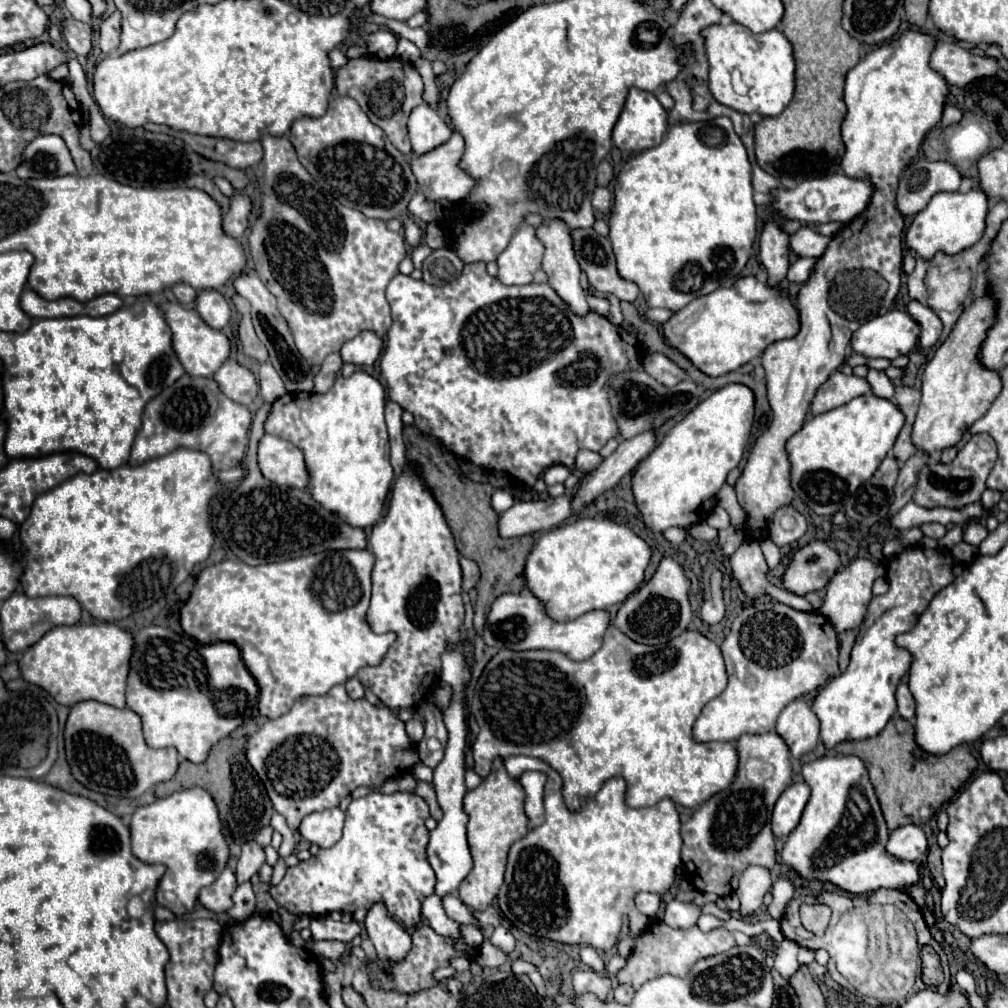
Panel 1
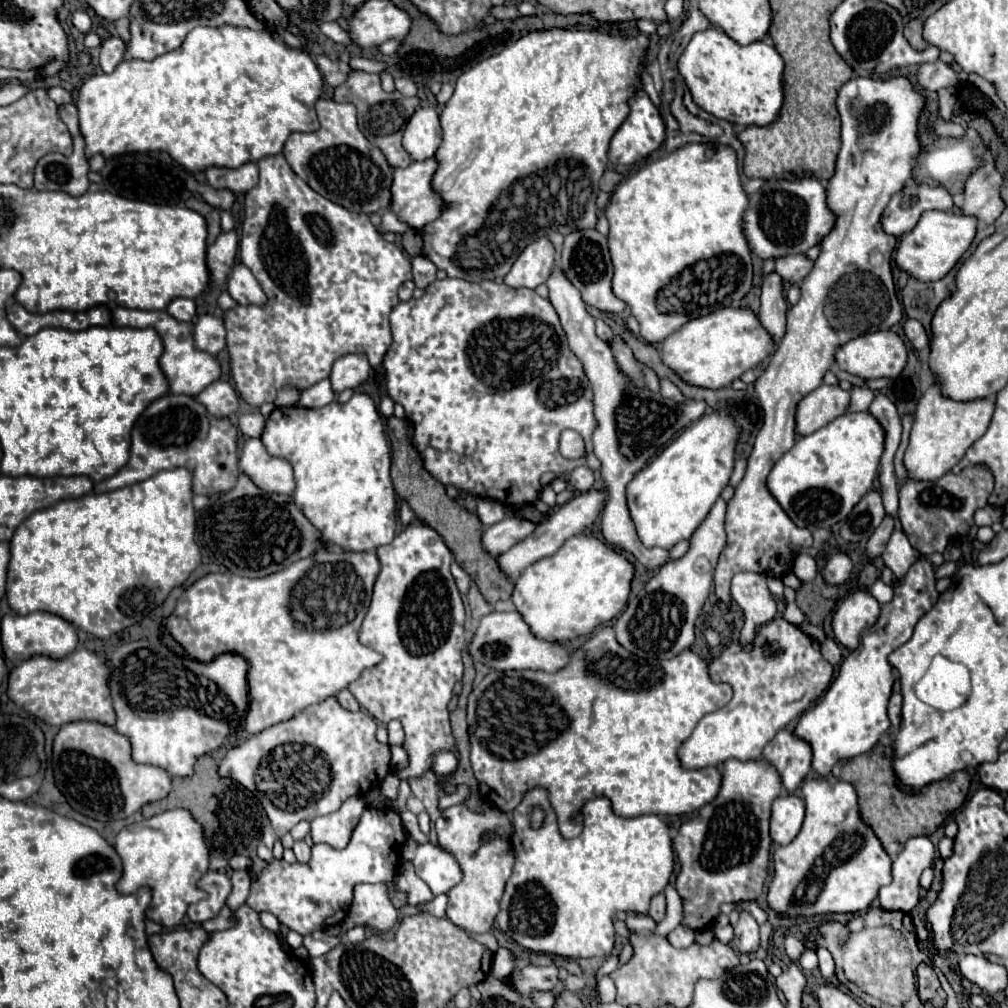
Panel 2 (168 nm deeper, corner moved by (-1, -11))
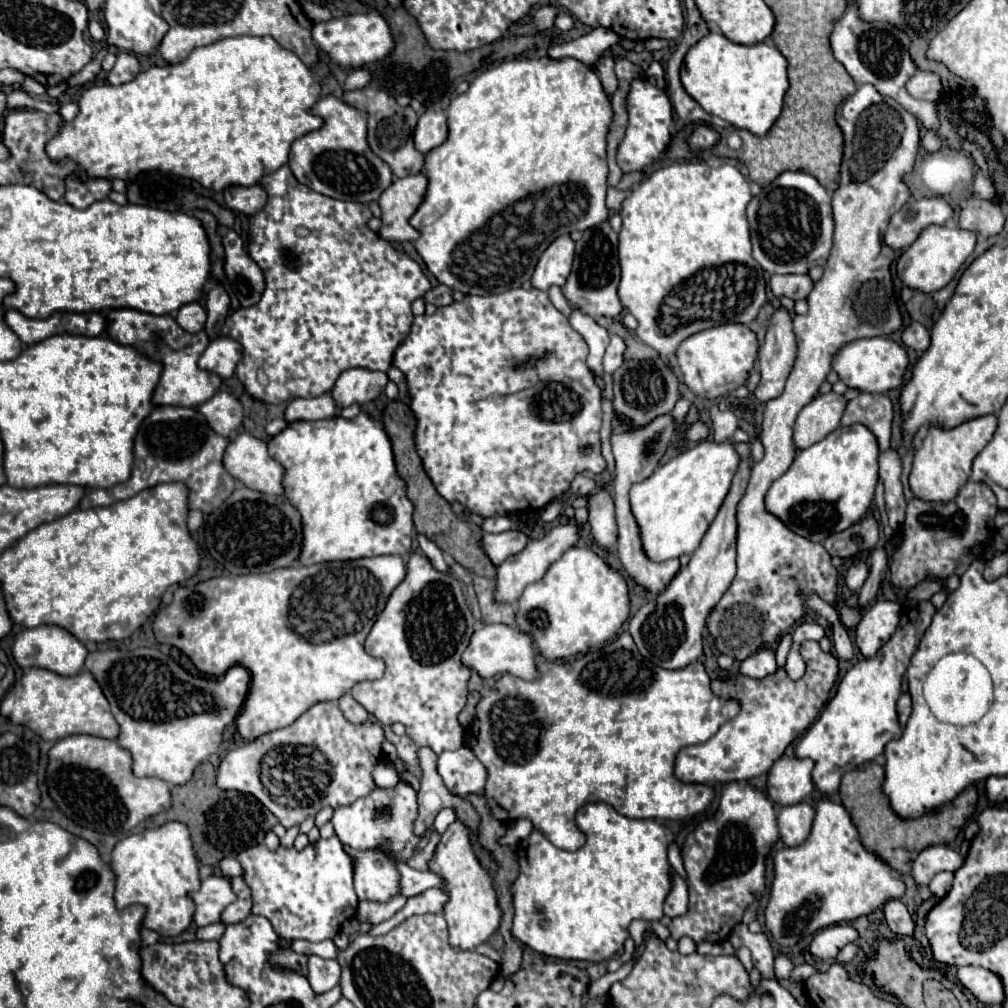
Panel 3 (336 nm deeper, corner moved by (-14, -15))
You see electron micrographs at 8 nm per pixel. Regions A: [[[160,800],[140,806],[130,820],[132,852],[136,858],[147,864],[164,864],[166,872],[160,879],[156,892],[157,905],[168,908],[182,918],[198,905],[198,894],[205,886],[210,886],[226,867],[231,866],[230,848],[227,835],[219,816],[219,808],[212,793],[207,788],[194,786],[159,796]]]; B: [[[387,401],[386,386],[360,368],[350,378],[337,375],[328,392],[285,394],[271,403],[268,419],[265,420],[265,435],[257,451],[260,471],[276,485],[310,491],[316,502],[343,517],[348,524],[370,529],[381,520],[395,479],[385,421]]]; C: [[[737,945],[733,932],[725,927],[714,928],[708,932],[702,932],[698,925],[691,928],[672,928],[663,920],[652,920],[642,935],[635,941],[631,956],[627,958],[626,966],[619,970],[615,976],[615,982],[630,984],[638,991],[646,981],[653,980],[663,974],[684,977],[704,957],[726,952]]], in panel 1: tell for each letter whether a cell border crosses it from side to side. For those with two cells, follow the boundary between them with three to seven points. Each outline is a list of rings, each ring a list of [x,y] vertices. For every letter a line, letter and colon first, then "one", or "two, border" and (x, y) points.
A: one
B: two, border (265, 434), (277, 435), (291, 441), (303, 454), (303, 459), (309, 473), (309, 490)
C: one

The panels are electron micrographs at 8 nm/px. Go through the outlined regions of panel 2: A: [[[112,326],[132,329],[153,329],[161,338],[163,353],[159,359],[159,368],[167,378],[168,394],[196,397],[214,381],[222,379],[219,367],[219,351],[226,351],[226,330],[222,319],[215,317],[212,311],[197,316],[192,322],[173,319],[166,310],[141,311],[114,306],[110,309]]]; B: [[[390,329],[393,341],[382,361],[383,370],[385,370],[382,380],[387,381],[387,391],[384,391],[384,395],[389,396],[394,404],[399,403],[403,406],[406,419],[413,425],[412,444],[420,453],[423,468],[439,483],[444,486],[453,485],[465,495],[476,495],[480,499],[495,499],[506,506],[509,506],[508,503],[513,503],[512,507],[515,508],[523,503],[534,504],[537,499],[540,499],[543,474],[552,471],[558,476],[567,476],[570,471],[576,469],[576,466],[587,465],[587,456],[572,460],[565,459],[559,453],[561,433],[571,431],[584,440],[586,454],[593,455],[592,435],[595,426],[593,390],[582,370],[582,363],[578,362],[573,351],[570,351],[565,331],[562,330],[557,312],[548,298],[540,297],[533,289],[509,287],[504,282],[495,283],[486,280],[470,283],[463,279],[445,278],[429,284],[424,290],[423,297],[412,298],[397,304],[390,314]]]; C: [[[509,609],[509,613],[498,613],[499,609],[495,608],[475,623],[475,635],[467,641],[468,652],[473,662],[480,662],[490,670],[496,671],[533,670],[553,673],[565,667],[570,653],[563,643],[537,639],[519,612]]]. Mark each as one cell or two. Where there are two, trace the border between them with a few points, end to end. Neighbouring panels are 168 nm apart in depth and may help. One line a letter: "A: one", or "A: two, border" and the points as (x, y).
A: two, border (194, 321), (194, 345), (200, 350), (218, 357)
B: one
C: one

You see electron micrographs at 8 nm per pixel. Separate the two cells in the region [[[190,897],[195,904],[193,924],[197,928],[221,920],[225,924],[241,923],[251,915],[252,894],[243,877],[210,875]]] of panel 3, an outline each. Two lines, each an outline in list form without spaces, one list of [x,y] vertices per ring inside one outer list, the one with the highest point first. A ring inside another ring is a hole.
[[[221,873],[201,880],[200,888],[190,897],[195,904],[193,924],[197,928],[219,923],[226,906],[236,900],[231,878]]]
[[[243,877],[231,878],[232,890],[236,895],[236,900],[226,906],[222,912],[221,920],[225,924],[241,923],[248,915],[251,915],[252,894]]]

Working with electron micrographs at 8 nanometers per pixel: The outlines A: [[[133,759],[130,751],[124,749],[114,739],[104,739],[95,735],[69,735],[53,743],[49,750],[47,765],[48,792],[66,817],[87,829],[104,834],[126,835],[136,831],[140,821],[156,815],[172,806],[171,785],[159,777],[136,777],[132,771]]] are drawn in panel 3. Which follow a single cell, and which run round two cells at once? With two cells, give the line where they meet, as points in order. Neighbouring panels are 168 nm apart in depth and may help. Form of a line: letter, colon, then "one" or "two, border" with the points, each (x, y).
A: one

